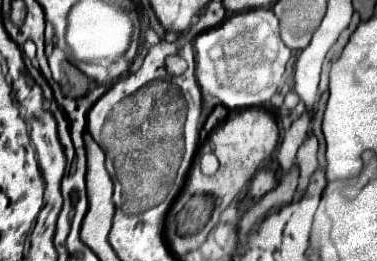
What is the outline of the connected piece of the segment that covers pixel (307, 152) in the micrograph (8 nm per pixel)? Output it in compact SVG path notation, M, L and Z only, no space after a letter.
M310 131L308 137L304 139L304 143L298 149L298 167L300 167L300 183L298 183L298 193L304 193L308 187L308 179L310 175L318 169L318 161L316 161L316 151L318 151L318 139L314 137L314 133Z

